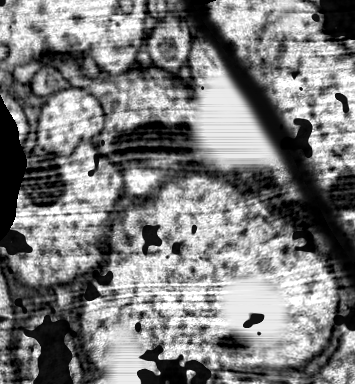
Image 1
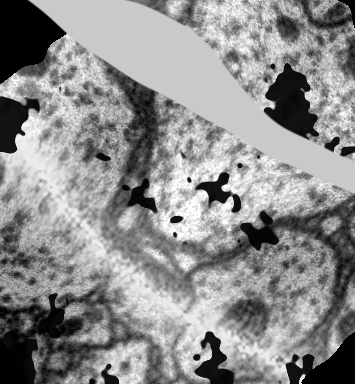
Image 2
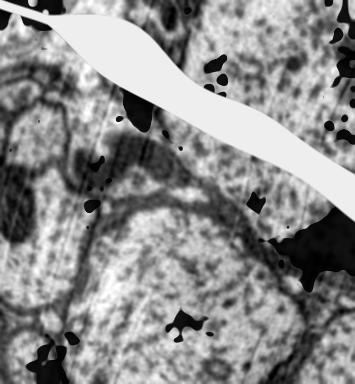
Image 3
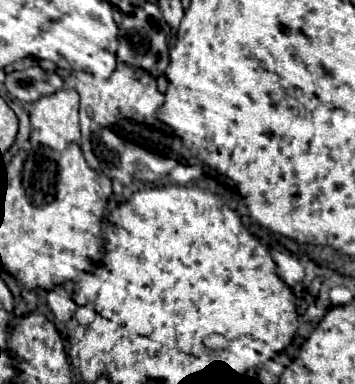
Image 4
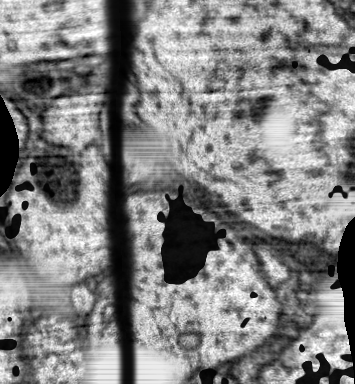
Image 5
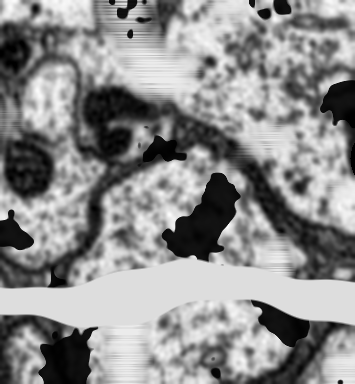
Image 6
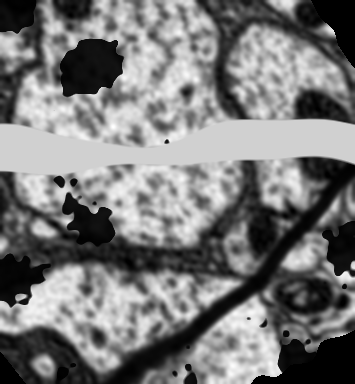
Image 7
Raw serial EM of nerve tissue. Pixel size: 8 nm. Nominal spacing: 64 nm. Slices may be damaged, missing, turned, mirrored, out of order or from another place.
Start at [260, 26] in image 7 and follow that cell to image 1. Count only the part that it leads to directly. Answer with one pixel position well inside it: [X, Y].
[51, 209]

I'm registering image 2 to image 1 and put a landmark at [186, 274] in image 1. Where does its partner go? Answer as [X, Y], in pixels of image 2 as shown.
[239, 152]

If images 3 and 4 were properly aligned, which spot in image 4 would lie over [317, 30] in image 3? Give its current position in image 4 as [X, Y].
[301, 50]

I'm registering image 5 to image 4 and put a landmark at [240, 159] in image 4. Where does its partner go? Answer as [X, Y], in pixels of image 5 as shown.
[202, 167]

